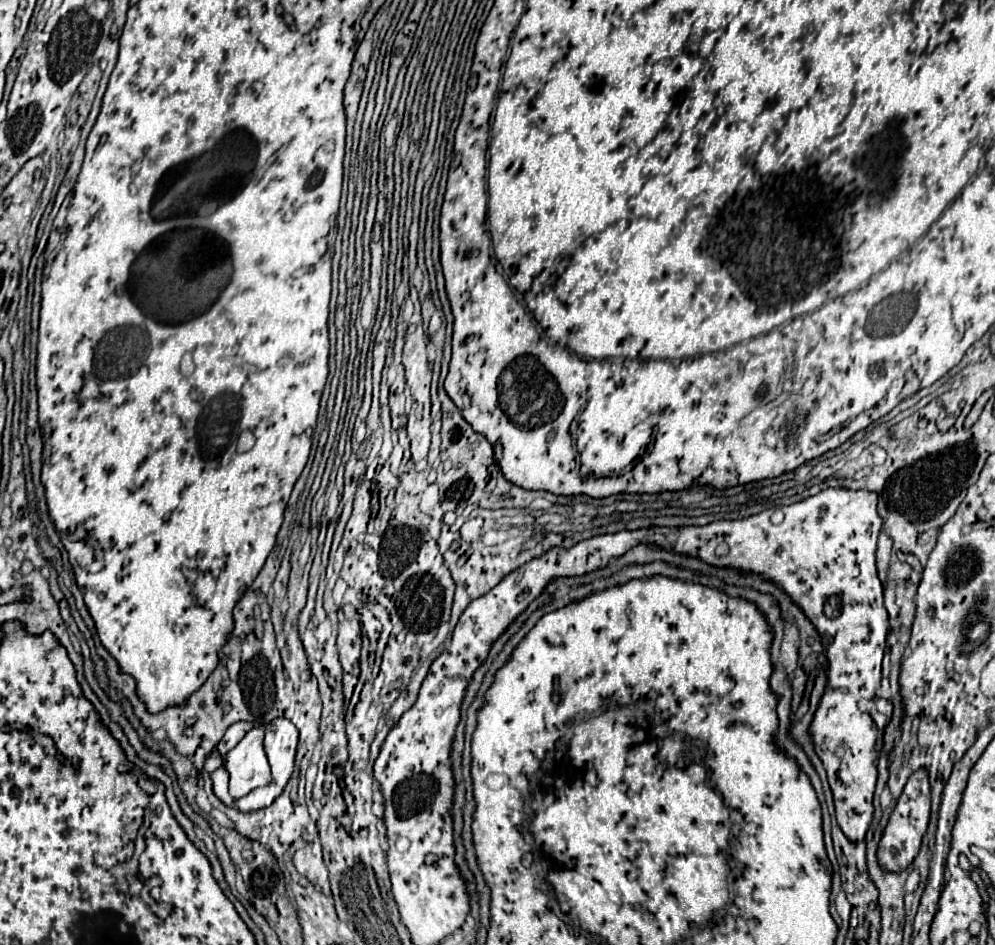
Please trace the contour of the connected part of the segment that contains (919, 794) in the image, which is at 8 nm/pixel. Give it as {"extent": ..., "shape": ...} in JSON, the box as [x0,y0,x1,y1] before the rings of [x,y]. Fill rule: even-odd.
{"extent":[876,769,930,873],"shape":[[[920,769],[908,779],[908,783],[906,783],[902,795],[898,797],[898,803],[890,815],[890,821],[882,833],[882,839],[878,843],[876,855],[878,855],[878,863],[884,871],[900,873],[912,865],[914,857],[918,855],[922,835],[926,833],[928,817],[930,817],[930,783],[928,783],[928,773],[924,769]]]}

